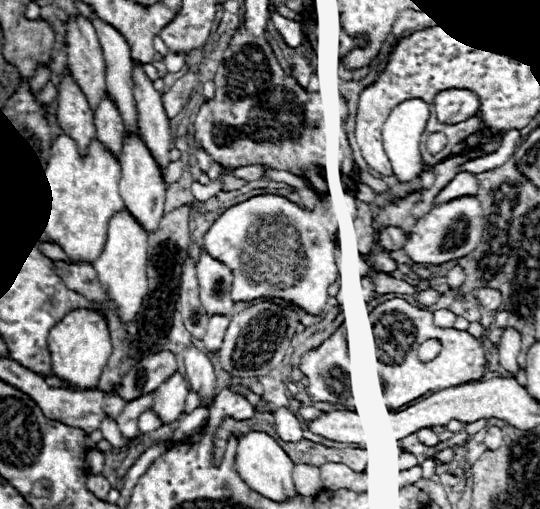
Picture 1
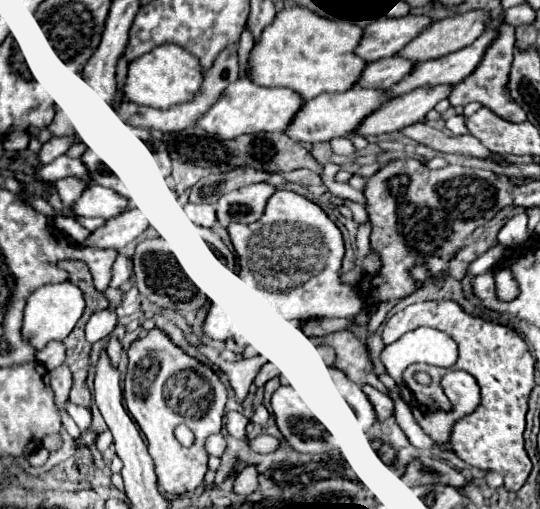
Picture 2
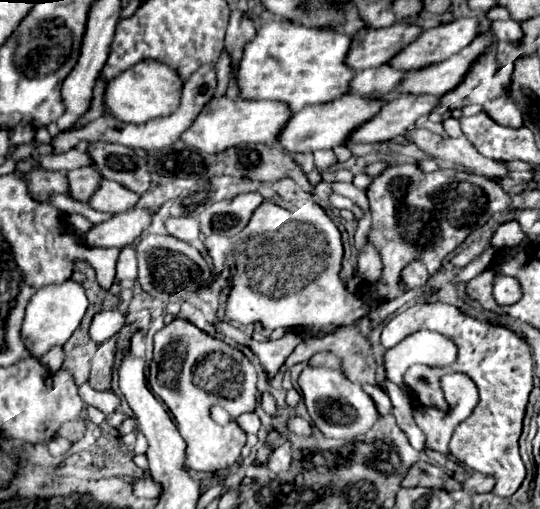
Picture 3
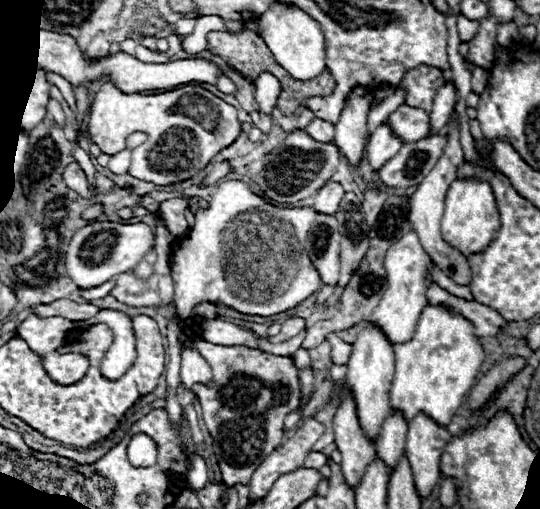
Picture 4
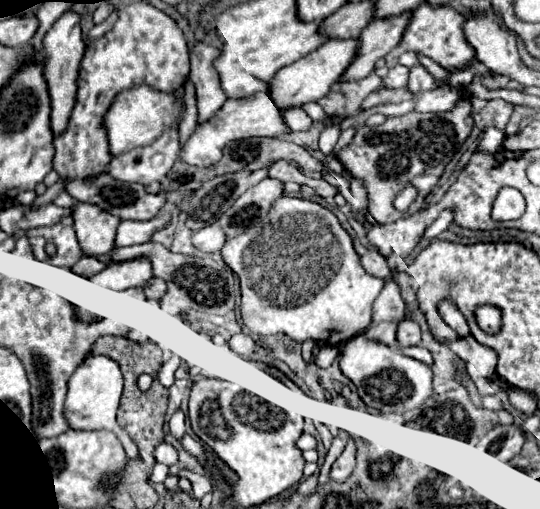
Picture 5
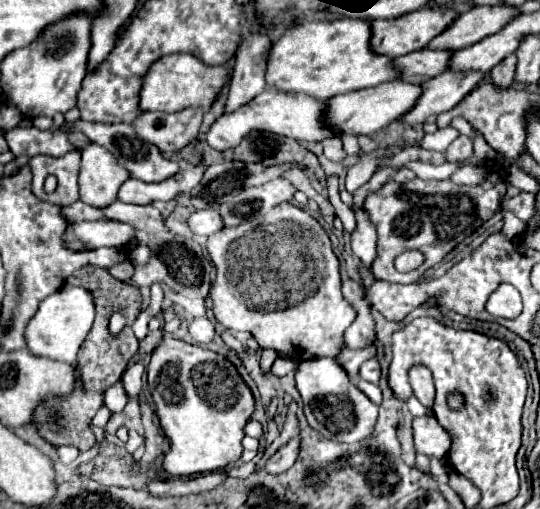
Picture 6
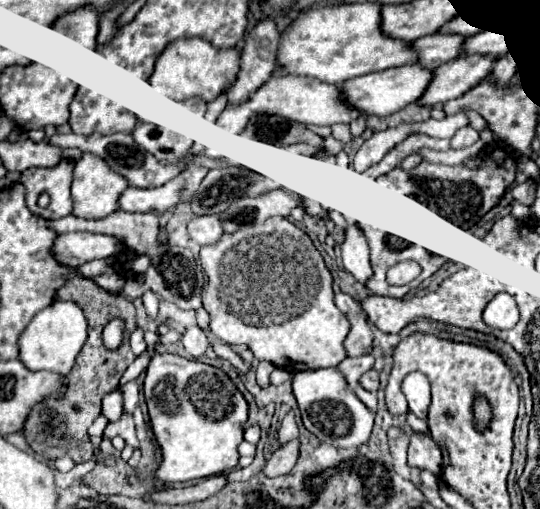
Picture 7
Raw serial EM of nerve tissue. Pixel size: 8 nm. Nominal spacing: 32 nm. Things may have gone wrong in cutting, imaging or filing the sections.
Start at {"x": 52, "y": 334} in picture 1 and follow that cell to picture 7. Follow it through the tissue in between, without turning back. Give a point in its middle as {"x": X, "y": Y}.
{"x": 188, "y": 68}

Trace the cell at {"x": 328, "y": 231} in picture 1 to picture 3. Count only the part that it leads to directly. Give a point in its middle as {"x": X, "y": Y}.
{"x": 288, "y": 266}

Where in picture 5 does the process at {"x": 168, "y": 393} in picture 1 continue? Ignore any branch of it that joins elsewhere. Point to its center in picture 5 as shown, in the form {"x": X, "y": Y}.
{"x": 131, "y": 234}

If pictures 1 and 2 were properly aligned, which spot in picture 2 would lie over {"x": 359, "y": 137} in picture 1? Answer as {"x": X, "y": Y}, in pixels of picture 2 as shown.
{"x": 412, "y": 306}

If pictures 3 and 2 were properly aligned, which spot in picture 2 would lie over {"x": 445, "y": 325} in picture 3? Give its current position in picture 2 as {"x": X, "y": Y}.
{"x": 446, "y": 325}

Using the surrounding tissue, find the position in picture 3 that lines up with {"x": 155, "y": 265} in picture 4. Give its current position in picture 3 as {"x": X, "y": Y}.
{"x": 334, "y": 350}

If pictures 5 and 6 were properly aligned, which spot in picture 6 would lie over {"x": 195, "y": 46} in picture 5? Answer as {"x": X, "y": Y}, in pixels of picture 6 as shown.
{"x": 248, "y": 30}

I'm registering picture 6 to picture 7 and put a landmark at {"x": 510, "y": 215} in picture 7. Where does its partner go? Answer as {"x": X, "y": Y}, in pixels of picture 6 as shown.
{"x": 504, "y": 228}

